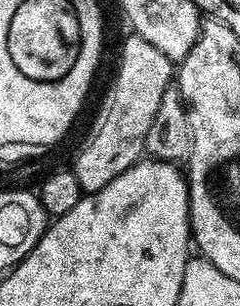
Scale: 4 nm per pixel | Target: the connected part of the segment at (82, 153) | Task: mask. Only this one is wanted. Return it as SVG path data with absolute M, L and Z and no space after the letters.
M128 35L123 44L123 53L119 56L119 69L115 72L115 81L111 89L103 96L99 109L95 112L95 121L75 156L73 171L84 194L99 192L117 174L125 174L144 155L145 138L153 118L157 118L157 106L167 88L173 84L173 61L165 58L157 46L145 42L145 38Z

